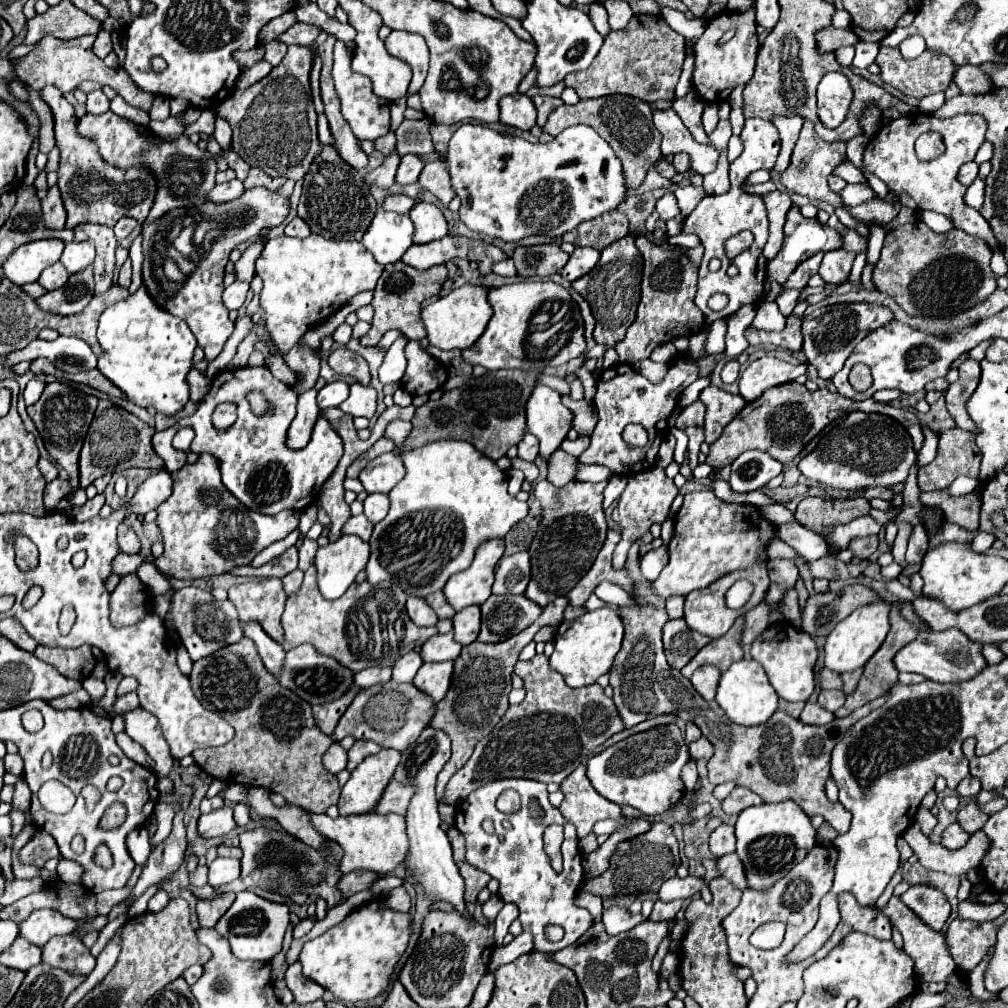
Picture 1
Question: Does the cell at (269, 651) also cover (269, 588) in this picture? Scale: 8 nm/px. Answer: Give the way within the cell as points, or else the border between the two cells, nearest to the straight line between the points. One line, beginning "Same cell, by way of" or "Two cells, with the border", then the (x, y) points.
Two cells, with the border (242, 625), (251, 624), (251, 622), (259, 623), (262, 629), (271, 638), (274, 638), (276, 643), (282, 646)

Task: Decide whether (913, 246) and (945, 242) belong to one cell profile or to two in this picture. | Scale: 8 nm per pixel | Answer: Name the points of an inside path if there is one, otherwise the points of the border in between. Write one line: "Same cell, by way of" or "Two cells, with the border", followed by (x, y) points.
Same cell, by way of (929, 249)

